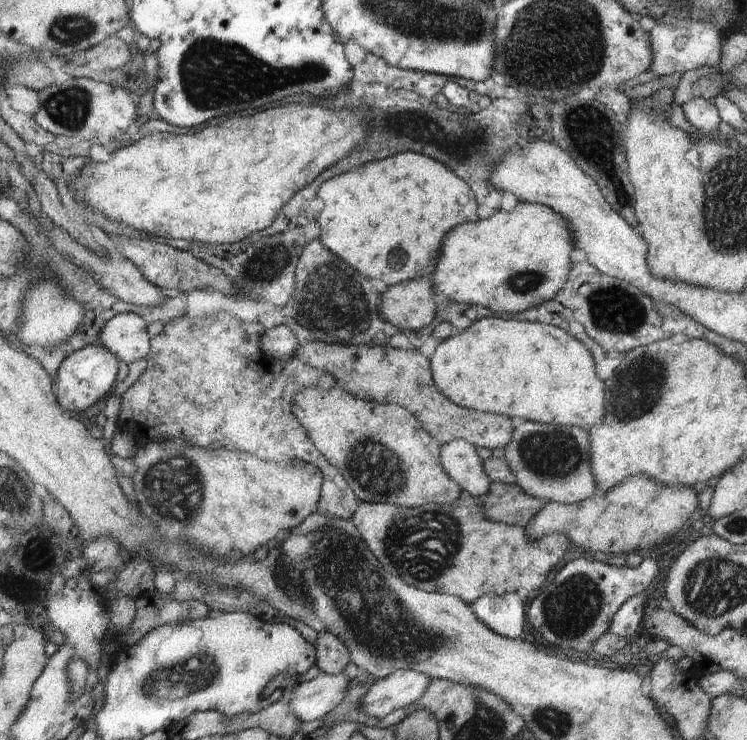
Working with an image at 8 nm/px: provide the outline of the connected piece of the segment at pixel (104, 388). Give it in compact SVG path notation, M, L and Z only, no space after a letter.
M104 344L87 346L72 356L68 357L61 366L56 380L56 391L62 408L73 414L88 410L92 404L106 400L119 382L120 361L113 350L106 348Z

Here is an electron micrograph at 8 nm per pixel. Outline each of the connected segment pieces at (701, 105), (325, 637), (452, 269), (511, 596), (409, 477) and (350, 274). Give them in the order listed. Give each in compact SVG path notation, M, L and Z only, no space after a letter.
M694 96L682 105L682 110L688 122L700 135L708 137L718 129L721 120L713 101Z
M332 632L320 633L316 646L317 666L324 673L342 674L342 672L346 672L348 664L353 662L353 652L350 647Z
M518 201L510 212L500 208L492 217L450 230L433 284L440 298L518 314L552 300L562 290L572 268L570 252L574 248L570 226L558 212Z
M516 592L484 594L476 602L468 604L478 619L506 638L518 639L524 632L527 610Z
M342 386L334 390L309 388L302 390L294 398L293 410L298 420L309 430L318 448L329 458L334 466L342 470L350 486L358 490L358 498L364 502L390 502L396 506L424 506L426 503L441 505L456 502L461 494L461 485L450 478L442 462L442 446L437 438L426 428L425 423L399 404L381 403L358 398L345 392Z
M321 239L308 242L298 267L298 299L299 317L297 318L308 330L314 332L318 341L354 346L386 346L392 336L403 332L398 326L382 314L382 293L370 282L370 278L356 270L345 259L330 250Z

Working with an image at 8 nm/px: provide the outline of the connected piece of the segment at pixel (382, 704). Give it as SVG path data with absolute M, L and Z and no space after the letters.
M399 670L386 678L378 679L366 694L360 710L374 719L383 719L392 712L412 706L418 707L433 678L415 670Z

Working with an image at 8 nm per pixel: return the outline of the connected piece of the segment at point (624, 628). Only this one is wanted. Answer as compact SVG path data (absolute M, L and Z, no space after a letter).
M642 592L626 601L614 614L608 633L616 636L633 636L644 620L644 610L648 600L650 600L648 595Z

